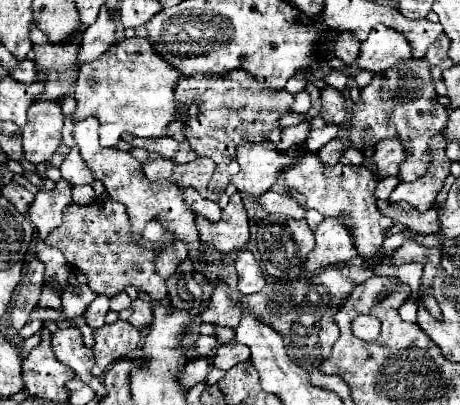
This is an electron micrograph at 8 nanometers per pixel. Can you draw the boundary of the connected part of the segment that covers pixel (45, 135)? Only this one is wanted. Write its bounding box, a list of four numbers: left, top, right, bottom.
[23,100,63,164]

